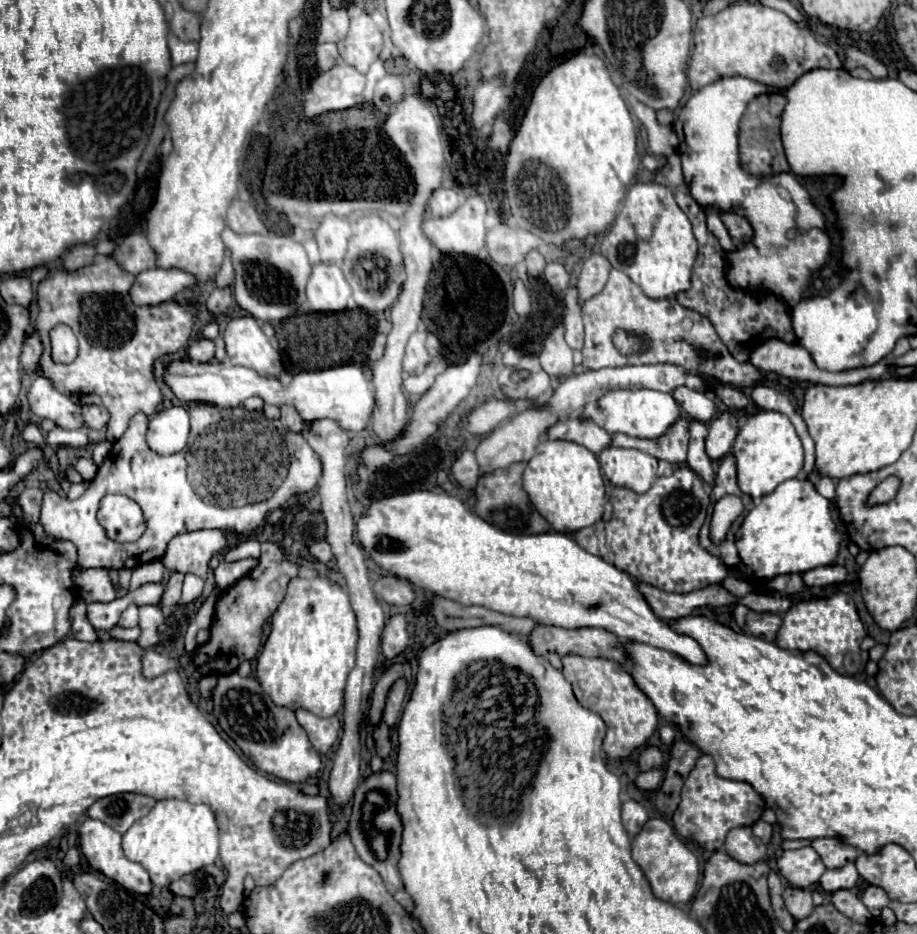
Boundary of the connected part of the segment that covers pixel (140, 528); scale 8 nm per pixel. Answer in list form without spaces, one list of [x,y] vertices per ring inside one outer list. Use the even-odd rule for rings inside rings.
[[[106,495],[100,502],[98,521],[112,541],[138,541],[146,529],[140,505],[124,495]]]

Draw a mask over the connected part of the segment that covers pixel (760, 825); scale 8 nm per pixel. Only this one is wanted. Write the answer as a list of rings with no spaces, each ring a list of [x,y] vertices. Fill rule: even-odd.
[[[762,819],[756,821],[756,825],[752,825],[752,831],[754,831],[754,835],[760,837],[764,843],[768,843],[770,837],[772,837],[772,825],[766,823],[766,821],[762,821]]]

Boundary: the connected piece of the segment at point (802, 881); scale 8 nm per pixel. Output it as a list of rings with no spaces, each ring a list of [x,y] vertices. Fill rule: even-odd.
[[[812,847],[784,851],[784,855],[778,861],[778,869],[792,887],[802,887],[802,889],[814,885],[826,871],[822,859]]]

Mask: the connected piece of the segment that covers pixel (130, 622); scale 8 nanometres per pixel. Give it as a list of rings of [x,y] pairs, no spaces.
[[[128,605],[128,609],[122,613],[118,625],[120,627],[136,627],[138,625],[138,607],[136,605]]]

